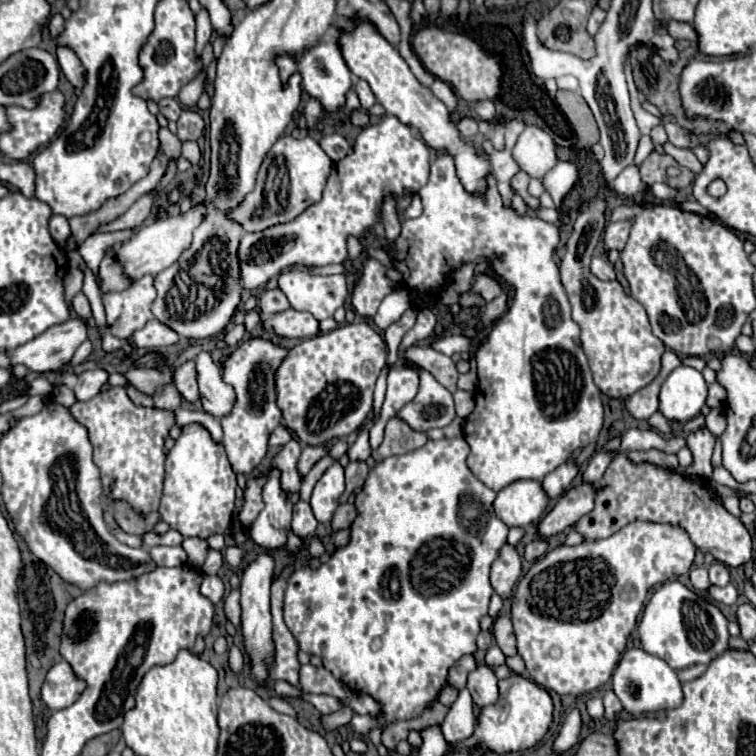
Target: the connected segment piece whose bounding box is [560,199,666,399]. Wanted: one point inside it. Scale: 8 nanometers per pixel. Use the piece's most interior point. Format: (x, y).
(624, 356)

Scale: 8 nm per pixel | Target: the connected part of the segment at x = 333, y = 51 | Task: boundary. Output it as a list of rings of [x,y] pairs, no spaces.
[[[334,37],[328,43],[318,43],[314,49],[310,49],[310,53],[306,53],[306,57],[302,57],[302,61],[290,61],[290,57],[278,57],[278,67],[282,73],[282,81],[286,81],[286,77],[290,77],[290,73],[300,71],[302,89],[306,93],[310,93],[312,97],[320,99],[322,107],[328,113],[334,113],[344,105],[344,95],[352,87],[352,73],[346,67],[346,63],[340,55],[340,49],[338,49],[338,41]]]

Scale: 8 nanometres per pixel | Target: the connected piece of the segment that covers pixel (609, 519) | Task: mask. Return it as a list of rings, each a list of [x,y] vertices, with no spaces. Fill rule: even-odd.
[[[618,455],[606,469],[604,477],[594,485],[598,489],[594,509],[578,523],[574,523],[574,529],[580,531],[586,539],[610,537],[626,523],[644,519],[654,523],[682,525],[702,553],[712,553],[714,559],[728,567],[744,567],[754,557],[752,535],[740,519],[730,515],[720,505],[706,479],[688,479],[684,475],[658,469],[650,463],[634,465],[626,455]]]

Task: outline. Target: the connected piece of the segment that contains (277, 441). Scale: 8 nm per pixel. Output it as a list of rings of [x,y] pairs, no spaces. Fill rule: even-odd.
[[[278,425],[278,427],[272,431],[272,435],[270,435],[270,439],[268,439],[268,445],[280,447],[280,445],[286,445],[290,439],[292,439],[290,431],[288,431],[284,425]]]

